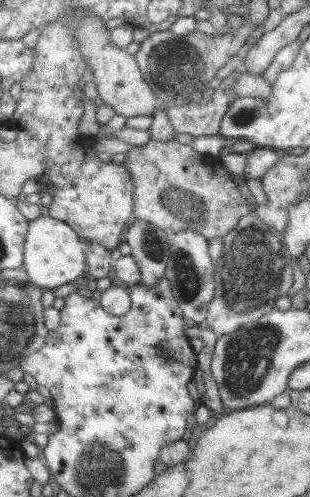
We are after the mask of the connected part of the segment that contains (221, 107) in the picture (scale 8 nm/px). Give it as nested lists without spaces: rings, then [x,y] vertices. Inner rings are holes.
[[[224,79],[208,101],[191,101],[183,106],[169,107],[167,115],[174,132],[195,137],[221,135],[220,122],[230,106],[230,100],[224,90],[229,87],[230,83]]]

